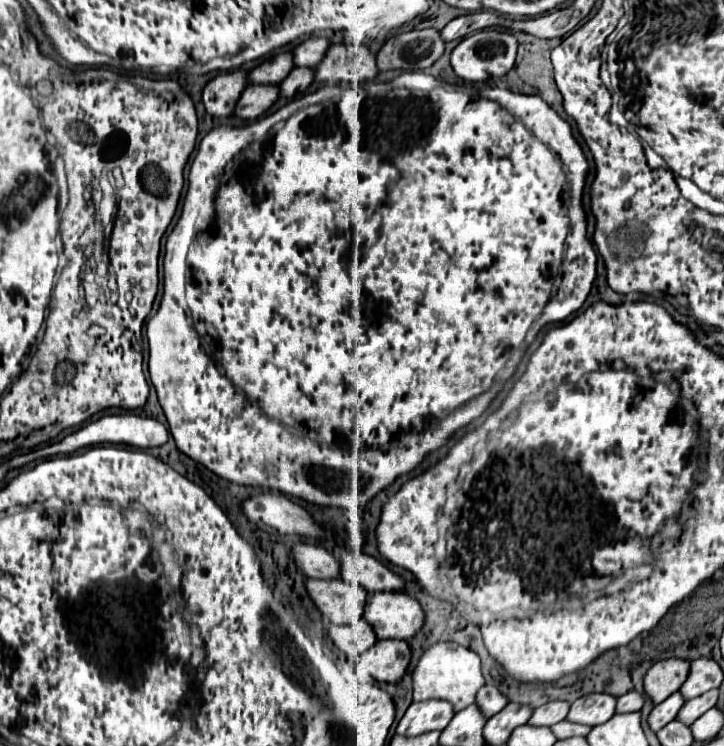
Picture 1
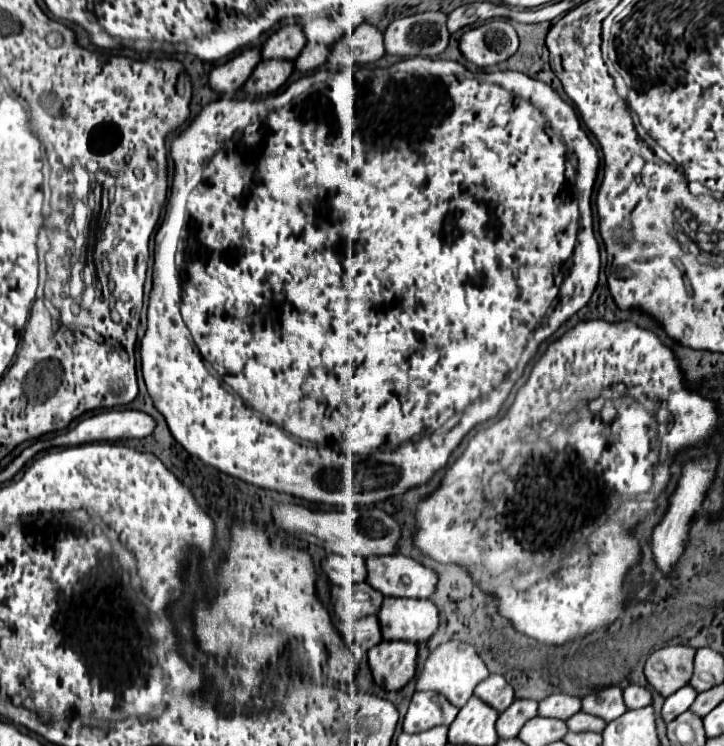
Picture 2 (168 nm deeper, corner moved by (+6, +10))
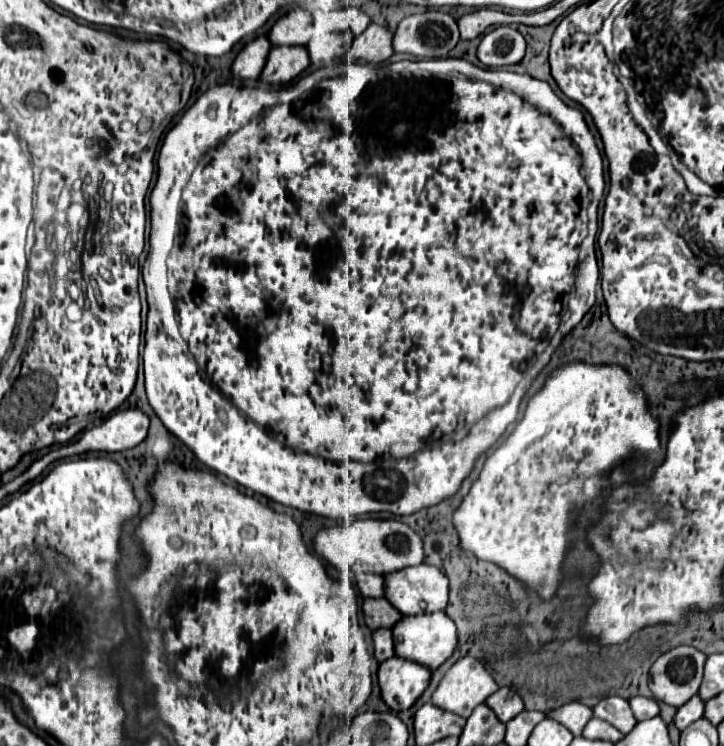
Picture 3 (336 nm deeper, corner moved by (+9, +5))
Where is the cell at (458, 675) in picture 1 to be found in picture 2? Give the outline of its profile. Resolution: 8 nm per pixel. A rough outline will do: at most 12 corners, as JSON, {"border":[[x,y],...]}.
{"border":[[439,644],[415,690],[439,692],[461,708],[489,676],[471,644]]}

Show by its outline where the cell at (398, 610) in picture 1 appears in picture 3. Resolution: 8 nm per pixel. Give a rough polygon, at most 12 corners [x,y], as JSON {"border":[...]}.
{"border":[[442,613],[406,615],[394,629],[398,657],[430,671],[458,645]]}

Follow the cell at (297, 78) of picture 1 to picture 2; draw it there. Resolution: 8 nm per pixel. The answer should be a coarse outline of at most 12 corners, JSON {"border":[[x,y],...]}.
{"border":[[307,44],[295,60],[297,72],[325,64],[329,46]]}

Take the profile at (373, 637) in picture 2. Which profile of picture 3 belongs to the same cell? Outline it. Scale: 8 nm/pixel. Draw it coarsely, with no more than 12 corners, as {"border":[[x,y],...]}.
{"border":[[376,629],[374,655],[380,663],[394,657],[390,629]]}

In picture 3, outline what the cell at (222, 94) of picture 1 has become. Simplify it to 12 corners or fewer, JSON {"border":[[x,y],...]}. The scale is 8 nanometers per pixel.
{"border":[[264,35],[246,43],[232,75],[258,79],[270,47]]}

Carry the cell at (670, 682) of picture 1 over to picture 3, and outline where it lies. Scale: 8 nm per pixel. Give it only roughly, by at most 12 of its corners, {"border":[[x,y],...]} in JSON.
{"border":[[680,645],[652,665],[658,701],[680,707],[698,695],[706,655]]}

